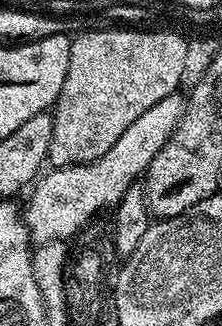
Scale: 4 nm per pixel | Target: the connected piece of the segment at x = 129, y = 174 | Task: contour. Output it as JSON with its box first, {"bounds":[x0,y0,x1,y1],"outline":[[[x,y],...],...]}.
{"bounds":[24,92,187,244],"outline":[[[175,92],[164,96],[164,100],[160,100],[160,104],[152,104],[152,108],[148,108],[148,112],[144,112],[137,118],[124,132],[124,136],[120,136],[120,140],[116,140],[116,144],[112,148],[108,148],[108,152],[104,152],[104,156],[100,156],[100,160],[90,163],[89,166],[60,166],[47,169],[33,183],[32,189],[29,191],[30,199],[27,200],[26,206],[24,202],[24,221],[30,229],[31,239],[38,244],[66,242],[77,230],[85,231],[93,223],[90,221],[93,220],[94,213],[102,214],[105,210],[106,213],[113,211],[114,207],[120,204],[124,192],[128,192],[128,188],[135,185],[145,175],[146,169],[150,167],[156,154],[164,148],[164,144],[170,142],[172,132],[178,127],[178,122],[186,111],[187,99],[183,95],[181,98],[180,95],[181,93]]]}

